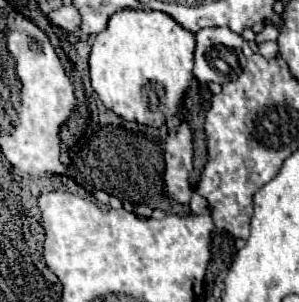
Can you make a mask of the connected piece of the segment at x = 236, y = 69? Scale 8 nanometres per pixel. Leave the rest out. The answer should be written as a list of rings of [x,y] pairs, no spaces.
[[[215,27],[215,29],[201,29],[195,35],[195,65],[193,75],[201,81],[215,81],[215,83],[229,83],[237,79],[243,71],[241,65],[241,45],[243,37],[233,33],[229,27]]]

